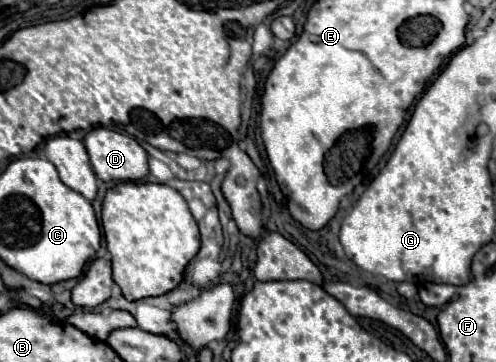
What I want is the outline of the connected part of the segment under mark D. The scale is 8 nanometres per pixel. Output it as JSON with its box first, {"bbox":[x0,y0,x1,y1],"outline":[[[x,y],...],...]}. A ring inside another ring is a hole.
{"bbox":[83,128,149,182],"outline":[[[93,128],[87,132],[87,136],[83,138],[83,144],[87,148],[89,160],[91,160],[91,168],[95,172],[95,176],[103,182],[111,182],[111,180],[141,180],[143,176],[149,174],[149,166],[147,166],[147,152],[131,138],[119,132],[113,132],[109,128]]]}

